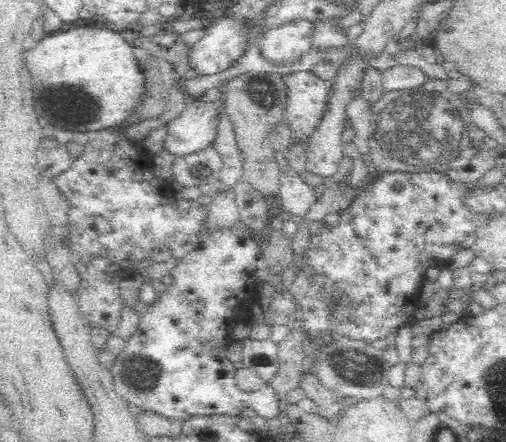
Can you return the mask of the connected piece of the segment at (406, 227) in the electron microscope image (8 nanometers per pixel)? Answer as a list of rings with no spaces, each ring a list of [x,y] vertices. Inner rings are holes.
[[[433,170],[413,174],[383,173],[366,190],[354,189],[349,207],[340,212],[336,225],[309,221],[309,243],[301,251],[298,271],[287,290],[299,306],[302,328],[311,332],[337,328],[347,338],[370,344],[375,339],[385,338],[388,333],[395,333],[397,328],[411,324],[413,310],[408,303],[409,299],[415,299],[416,285],[423,279],[424,270],[441,266],[459,251],[471,249],[475,244],[476,232],[489,220],[467,211],[460,204],[461,195],[465,193],[467,191],[462,188],[462,183],[455,183]],[[337,287],[355,300],[355,313],[351,313],[351,316],[355,316],[355,325],[343,325],[342,321],[334,325],[334,321],[330,321],[330,314],[326,313],[326,305],[322,305],[321,293]]]

